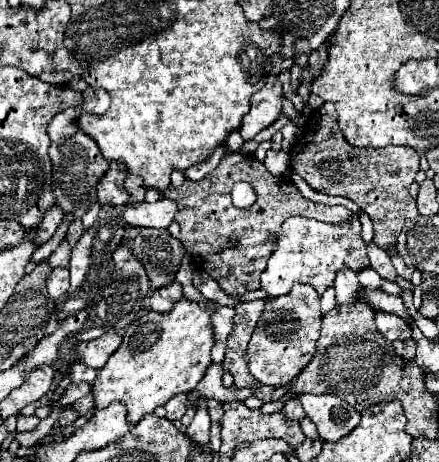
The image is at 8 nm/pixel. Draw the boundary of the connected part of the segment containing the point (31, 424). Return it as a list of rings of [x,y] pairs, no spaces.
[[[18,415],[17,419],[16,429],[19,432],[32,431],[32,429],[36,429],[36,425],[40,423],[40,419],[38,419],[36,415],[30,415],[30,417],[26,417],[26,415]]]

